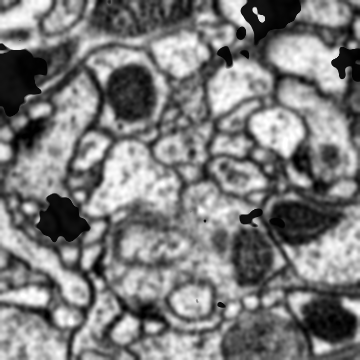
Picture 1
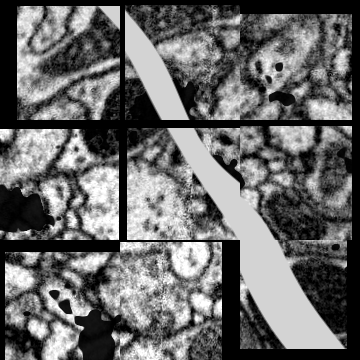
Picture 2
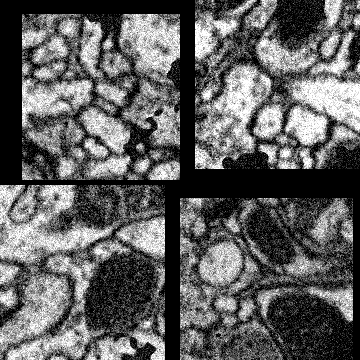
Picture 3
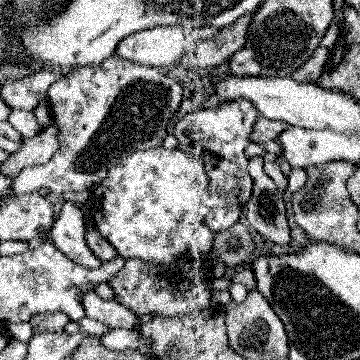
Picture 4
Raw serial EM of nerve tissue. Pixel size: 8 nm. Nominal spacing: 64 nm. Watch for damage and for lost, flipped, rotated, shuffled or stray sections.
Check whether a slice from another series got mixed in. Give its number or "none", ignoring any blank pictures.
none

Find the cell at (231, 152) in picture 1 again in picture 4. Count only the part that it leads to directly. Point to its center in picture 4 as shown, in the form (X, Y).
(265, 130)

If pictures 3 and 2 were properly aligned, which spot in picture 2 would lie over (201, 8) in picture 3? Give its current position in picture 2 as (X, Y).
(201, 19)

